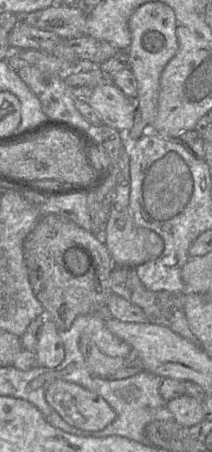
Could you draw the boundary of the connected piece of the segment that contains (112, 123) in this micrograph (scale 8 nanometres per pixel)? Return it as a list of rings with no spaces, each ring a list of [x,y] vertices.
[[[108,77],[93,90],[87,103],[97,112],[102,124],[122,134],[133,126],[136,98],[126,96]]]

